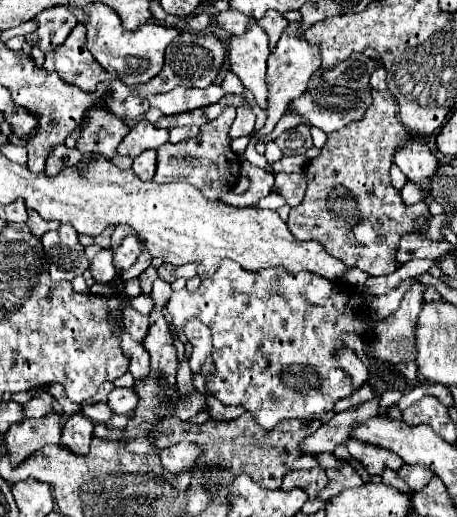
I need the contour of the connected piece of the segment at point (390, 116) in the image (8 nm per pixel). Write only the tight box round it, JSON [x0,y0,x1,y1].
[289,91,429,275]

